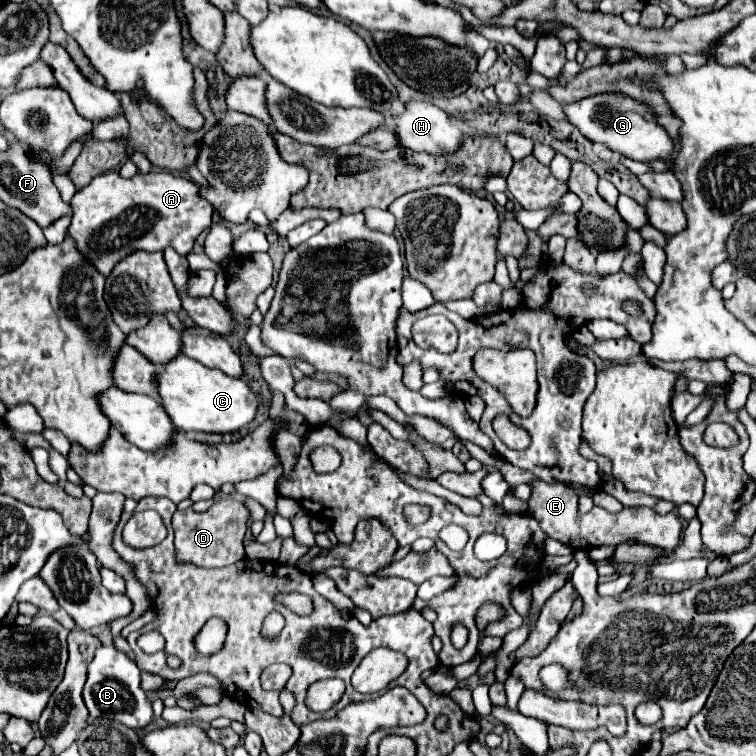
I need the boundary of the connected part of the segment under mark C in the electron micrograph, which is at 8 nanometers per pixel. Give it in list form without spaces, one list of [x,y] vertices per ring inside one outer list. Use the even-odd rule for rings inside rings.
[[[175,356],[169,364],[159,366],[155,374],[155,386],[161,398],[161,406],[169,412],[177,430],[183,432],[235,432],[249,424],[257,412],[257,396],[239,378],[229,378],[219,370],[211,370],[187,356]]]

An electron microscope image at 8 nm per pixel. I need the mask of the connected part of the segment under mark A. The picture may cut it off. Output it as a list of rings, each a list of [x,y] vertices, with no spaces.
[[[157,168],[133,178],[121,178],[119,170],[101,174],[75,192],[71,208],[73,220],[67,234],[75,238],[77,248],[105,276],[133,250],[157,252],[171,246],[179,254],[189,254],[195,238],[211,226],[213,214],[211,204],[199,198],[199,186],[193,180]]]

